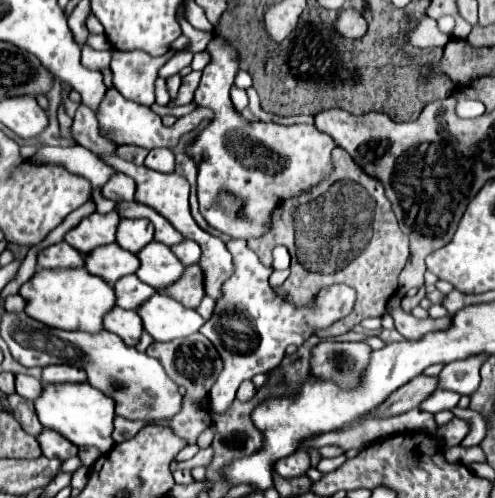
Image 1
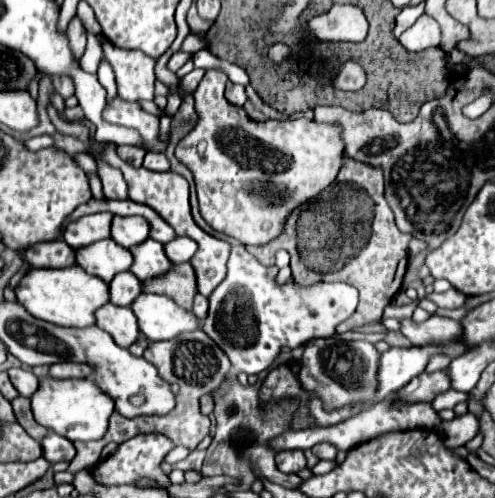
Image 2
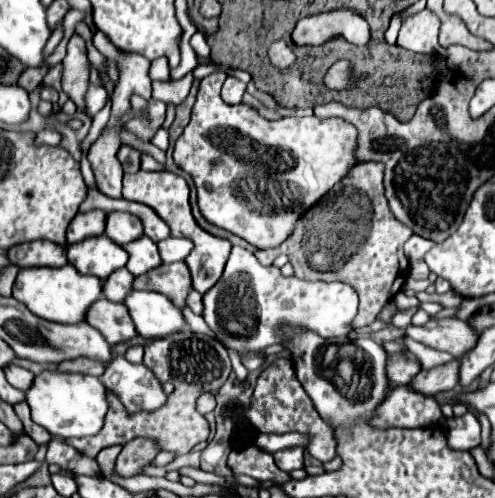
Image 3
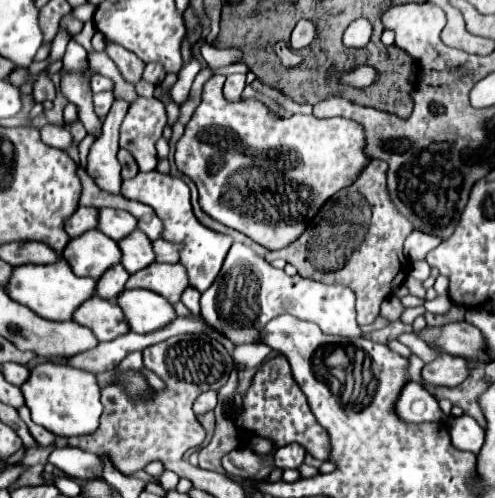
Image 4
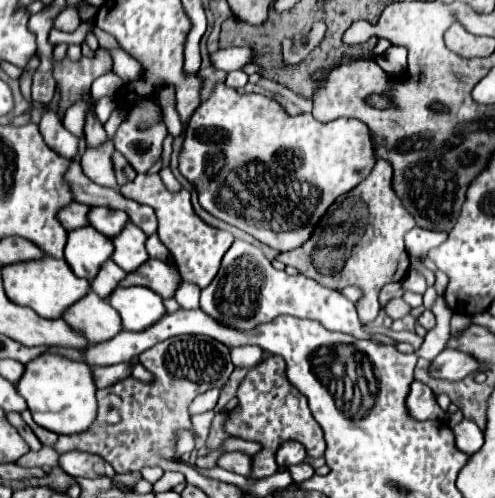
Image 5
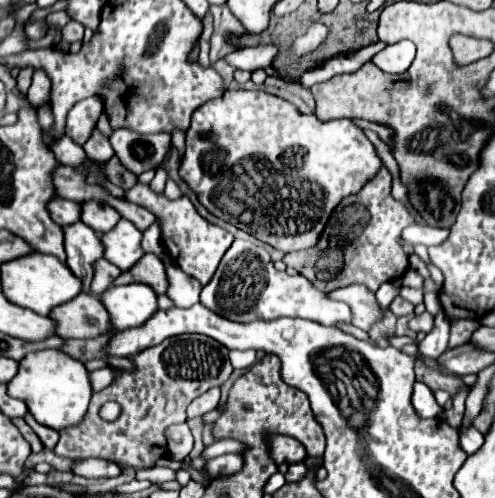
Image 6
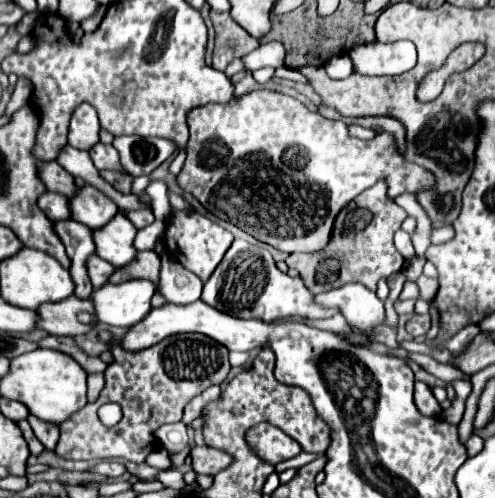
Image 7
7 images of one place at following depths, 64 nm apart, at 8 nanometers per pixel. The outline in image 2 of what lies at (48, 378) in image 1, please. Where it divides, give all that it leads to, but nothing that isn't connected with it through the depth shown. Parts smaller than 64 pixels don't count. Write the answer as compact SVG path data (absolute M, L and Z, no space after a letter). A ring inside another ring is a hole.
M60 362L52 364L48 370L50 378L66 380L66 378L88 378L92 376L92 370L88 364L74 364L74 362Z

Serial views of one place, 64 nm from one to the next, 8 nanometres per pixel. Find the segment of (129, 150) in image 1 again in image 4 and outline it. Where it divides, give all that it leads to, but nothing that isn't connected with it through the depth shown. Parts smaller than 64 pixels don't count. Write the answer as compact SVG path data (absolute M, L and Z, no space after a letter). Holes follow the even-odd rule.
M120 148L118 160L122 164L122 178L132 178L132 176L138 174L138 164L136 164L132 152L128 152L126 148Z

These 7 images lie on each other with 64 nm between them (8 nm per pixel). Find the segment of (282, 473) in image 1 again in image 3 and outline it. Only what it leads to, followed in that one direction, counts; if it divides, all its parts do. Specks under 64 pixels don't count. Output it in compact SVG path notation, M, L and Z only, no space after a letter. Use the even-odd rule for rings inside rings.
M288 448L288 450L280 450L274 454L276 466L284 472L292 472L296 468L304 468L304 460L302 460L304 450L302 448Z

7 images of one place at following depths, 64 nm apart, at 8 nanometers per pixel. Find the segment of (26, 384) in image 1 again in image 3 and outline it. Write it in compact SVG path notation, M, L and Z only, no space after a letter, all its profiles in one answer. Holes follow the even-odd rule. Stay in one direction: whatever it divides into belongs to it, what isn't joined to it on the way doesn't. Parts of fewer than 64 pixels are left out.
M6 366L4 374L6 374L6 380L14 388L18 388L22 392L28 392L28 388L30 388L30 384L34 380L34 374L30 370L26 370L26 368L20 368L20 366Z

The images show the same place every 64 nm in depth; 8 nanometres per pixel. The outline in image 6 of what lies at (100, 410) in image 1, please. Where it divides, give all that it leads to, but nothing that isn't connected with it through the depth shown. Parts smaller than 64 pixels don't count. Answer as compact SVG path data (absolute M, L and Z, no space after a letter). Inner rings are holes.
M42 350L28 354L20 362L16 380L8 382L8 394L18 400L24 400L28 412L36 418L36 422L60 432L84 420L92 398L90 374L80 360L74 360L68 354L60 350Z

